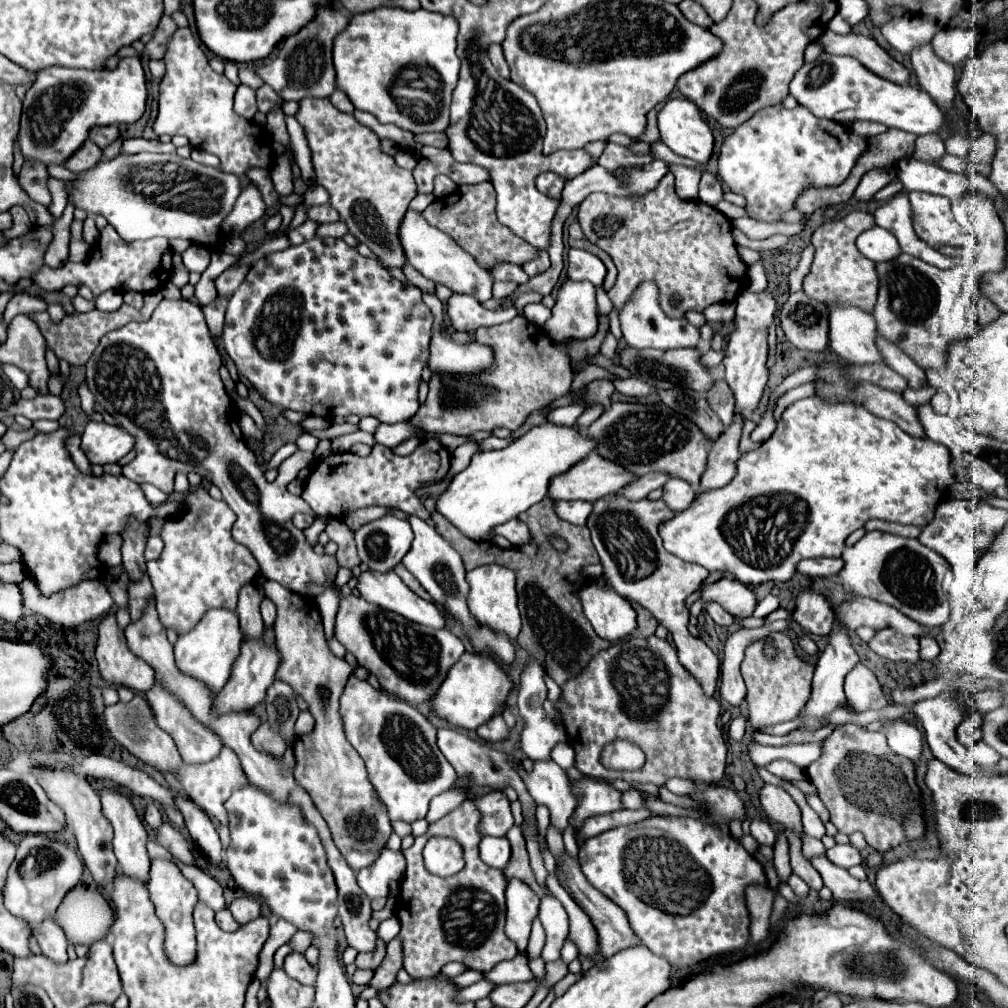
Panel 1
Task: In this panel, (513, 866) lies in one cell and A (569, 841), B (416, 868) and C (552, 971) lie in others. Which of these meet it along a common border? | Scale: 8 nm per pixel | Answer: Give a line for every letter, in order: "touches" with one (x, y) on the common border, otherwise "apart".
A: apart
B: touches (505, 874)
C: apart

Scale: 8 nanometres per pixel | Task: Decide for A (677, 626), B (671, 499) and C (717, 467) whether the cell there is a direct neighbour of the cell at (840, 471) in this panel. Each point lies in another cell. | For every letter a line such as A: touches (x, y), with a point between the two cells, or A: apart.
A: touches (673, 553)
B: touches (689, 506)
C: touches (727, 482)

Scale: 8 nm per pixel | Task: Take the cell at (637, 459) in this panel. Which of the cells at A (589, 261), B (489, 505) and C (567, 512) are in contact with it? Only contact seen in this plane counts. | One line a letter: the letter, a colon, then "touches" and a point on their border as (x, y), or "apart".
A: apart
B: touches (590, 439)
C: apart

